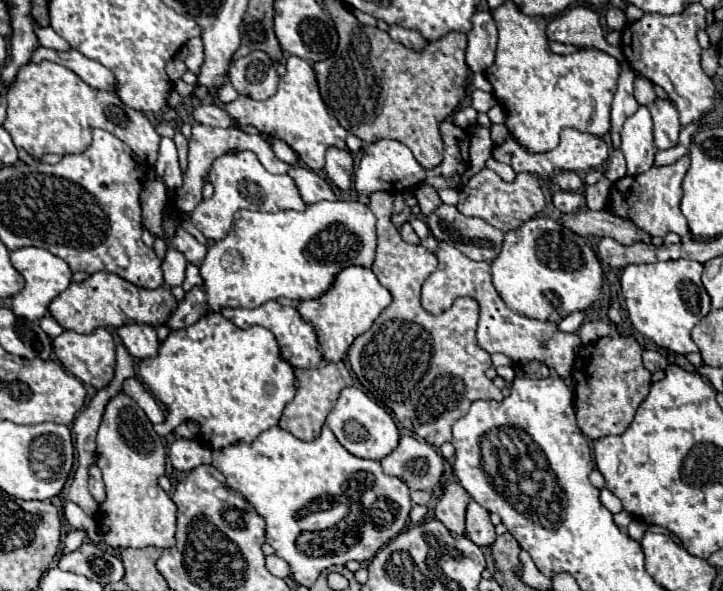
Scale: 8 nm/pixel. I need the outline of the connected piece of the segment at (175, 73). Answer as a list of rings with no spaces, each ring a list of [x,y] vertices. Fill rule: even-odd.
[[[172,59],[168,65],[166,65],[166,71],[170,75],[172,81],[178,81],[184,73],[186,73],[186,63],[182,59]]]

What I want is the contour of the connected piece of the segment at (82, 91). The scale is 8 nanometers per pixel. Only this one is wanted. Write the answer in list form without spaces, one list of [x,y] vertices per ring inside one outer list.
[[[42,61],[42,63],[26,63],[14,83],[6,91],[8,111],[4,119],[4,129],[10,133],[14,145],[18,149],[28,151],[30,155],[46,155],[46,153],[82,153],[92,141],[92,129],[102,127],[104,131],[122,139],[140,159],[150,165],[158,159],[160,135],[146,119],[144,113],[124,105],[116,93],[112,91],[96,91],[88,87],[74,71],[66,67]]]

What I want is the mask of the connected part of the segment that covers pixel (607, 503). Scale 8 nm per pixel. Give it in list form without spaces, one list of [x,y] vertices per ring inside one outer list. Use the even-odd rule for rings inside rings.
[[[602,489],[602,491],[600,491],[600,501],[602,501],[604,507],[606,507],[608,511],[612,511],[612,513],[622,511],[622,503],[620,503],[620,499],[618,499],[616,495],[612,495],[612,491],[608,491],[608,489]]]

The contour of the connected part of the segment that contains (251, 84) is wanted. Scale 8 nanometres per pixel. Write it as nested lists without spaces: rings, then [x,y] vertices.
[[[252,51],[232,63],[230,81],[240,95],[264,101],[276,93],[278,73],[274,61],[264,51]]]

